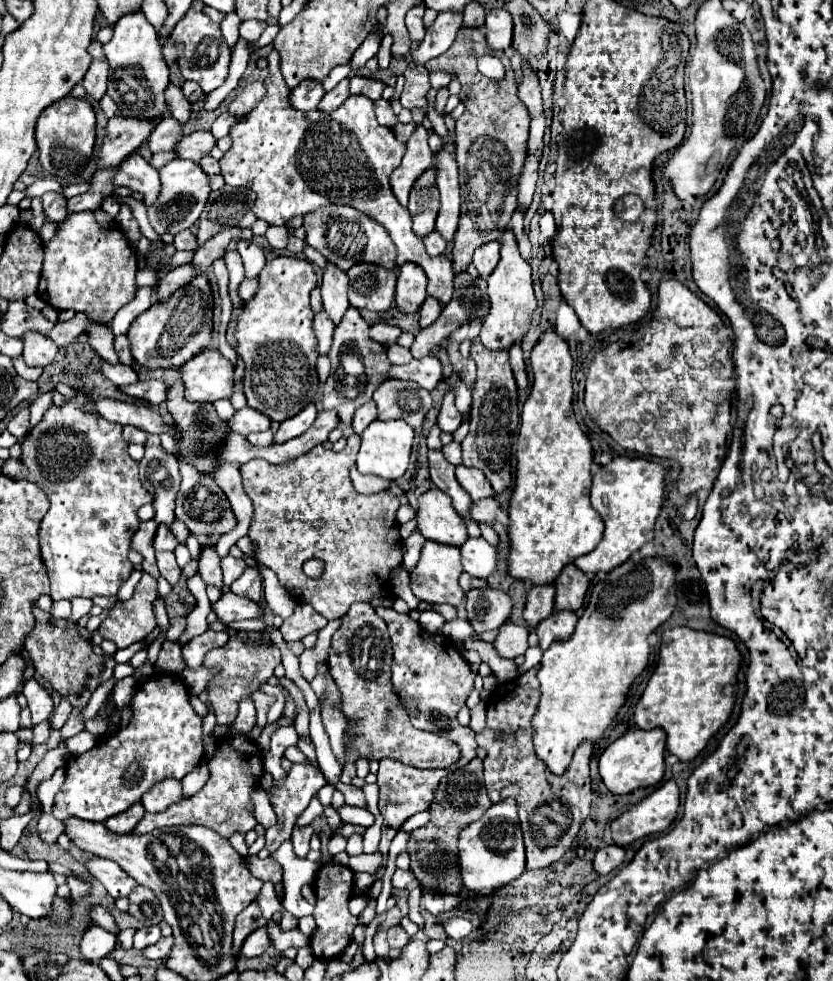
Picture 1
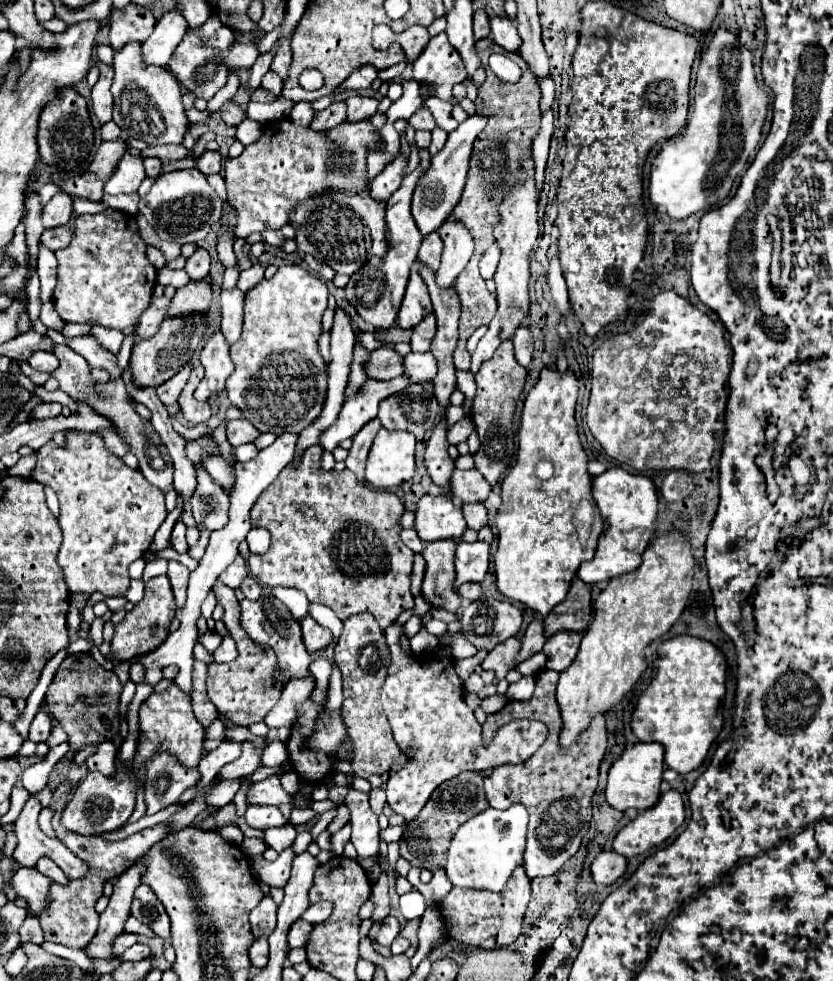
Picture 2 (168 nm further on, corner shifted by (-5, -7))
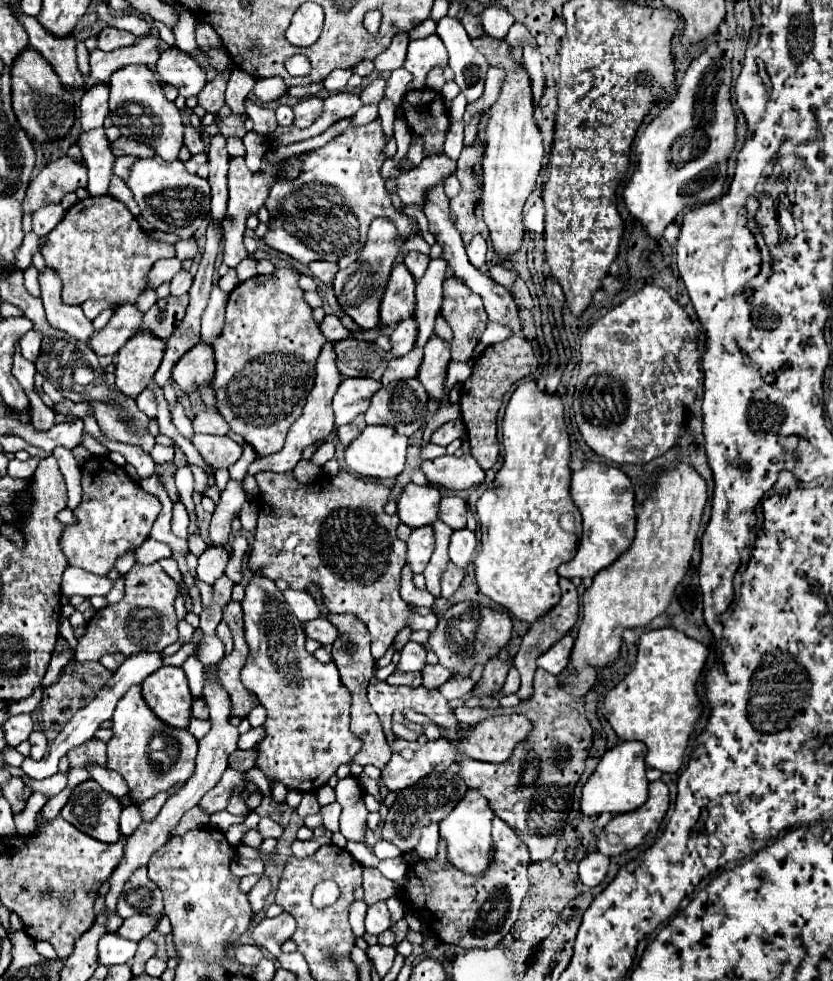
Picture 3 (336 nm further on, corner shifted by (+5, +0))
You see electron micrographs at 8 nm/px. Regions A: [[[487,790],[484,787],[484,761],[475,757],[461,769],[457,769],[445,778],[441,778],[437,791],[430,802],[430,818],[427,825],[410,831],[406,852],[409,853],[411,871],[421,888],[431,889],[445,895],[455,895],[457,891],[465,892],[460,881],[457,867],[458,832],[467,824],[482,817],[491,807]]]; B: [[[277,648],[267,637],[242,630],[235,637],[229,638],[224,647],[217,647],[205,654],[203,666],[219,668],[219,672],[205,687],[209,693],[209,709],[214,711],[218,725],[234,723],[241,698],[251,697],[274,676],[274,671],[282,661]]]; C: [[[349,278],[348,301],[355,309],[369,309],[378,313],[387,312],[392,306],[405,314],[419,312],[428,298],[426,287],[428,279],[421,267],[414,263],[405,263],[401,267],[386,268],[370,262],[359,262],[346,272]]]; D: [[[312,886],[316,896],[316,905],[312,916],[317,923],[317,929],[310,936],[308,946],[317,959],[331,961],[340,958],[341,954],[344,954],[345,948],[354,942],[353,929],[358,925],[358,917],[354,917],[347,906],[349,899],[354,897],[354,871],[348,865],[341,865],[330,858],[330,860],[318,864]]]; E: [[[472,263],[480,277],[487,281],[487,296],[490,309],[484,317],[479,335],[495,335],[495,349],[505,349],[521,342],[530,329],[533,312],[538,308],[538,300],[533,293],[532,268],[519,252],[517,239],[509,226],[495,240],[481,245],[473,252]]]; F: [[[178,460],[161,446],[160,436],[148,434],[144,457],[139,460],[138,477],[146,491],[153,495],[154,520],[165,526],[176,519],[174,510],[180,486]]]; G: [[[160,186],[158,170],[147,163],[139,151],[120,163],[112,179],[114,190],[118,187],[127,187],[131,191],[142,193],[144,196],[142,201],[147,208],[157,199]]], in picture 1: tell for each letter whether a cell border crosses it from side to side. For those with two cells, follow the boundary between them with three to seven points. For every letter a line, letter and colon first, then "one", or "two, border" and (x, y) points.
A: one
B: one
C: two, border (397, 268), (395, 286), (393, 304)
D: one
E: two, border (498, 240), (499, 258), (486, 280)
F: one
G: one

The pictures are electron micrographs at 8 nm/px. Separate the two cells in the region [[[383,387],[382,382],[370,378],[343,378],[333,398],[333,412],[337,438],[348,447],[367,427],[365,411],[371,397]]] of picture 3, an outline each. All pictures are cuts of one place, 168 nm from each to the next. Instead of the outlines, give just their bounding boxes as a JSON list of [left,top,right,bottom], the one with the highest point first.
[[333,378,383,426],[336,414,367,447]]

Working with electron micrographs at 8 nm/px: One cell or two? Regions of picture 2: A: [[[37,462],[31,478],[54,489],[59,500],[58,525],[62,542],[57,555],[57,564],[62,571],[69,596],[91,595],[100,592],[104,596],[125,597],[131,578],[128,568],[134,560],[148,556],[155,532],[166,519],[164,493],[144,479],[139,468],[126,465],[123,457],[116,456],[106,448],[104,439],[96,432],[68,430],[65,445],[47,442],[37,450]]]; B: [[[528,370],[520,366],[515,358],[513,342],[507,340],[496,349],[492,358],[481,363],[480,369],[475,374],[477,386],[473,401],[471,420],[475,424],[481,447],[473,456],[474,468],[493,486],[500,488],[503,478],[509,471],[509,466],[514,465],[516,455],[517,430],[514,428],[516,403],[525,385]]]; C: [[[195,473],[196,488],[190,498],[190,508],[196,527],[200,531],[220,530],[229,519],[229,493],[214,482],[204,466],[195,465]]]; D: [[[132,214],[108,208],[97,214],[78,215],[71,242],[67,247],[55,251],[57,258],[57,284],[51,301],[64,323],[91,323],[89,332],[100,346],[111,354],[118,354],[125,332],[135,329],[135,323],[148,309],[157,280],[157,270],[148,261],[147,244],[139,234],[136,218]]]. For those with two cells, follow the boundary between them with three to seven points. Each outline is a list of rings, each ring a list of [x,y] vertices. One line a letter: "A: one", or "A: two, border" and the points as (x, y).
A: one
B: one
C: one
D: two, border (93, 325), (103, 325), (121, 330), (124, 333)

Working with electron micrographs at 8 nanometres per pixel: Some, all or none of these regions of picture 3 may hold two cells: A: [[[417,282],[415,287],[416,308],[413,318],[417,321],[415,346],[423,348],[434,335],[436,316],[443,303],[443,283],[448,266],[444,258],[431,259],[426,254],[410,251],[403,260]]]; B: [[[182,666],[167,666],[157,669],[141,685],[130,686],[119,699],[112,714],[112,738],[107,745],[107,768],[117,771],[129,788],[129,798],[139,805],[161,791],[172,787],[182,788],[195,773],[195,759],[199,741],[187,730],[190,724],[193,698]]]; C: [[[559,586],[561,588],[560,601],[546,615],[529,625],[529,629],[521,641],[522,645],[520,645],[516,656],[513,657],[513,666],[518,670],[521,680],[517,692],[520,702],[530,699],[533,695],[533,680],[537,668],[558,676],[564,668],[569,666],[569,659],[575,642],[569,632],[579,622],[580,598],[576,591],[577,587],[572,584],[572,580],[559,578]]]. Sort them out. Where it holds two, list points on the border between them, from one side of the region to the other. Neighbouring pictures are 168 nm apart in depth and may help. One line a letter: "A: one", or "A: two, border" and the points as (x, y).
A: two, border (430, 258), (424, 273), (416, 281)
B: two, border (141, 685), (140, 690), (144, 701), (160, 719), (169, 726), (186, 729)
C: two, border (568, 634), (566, 633), (554, 642), (537, 658), (537, 667)

